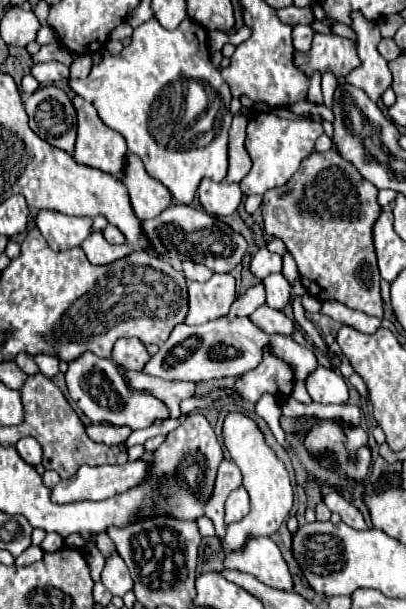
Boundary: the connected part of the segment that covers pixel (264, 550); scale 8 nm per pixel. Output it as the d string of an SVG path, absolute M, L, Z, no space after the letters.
M269 537L251 539L247 541L245 547L225 553L223 567L251 573L259 581L275 589L283 589L283 591L293 589L293 581L291 581L287 563L283 561L279 547Z

